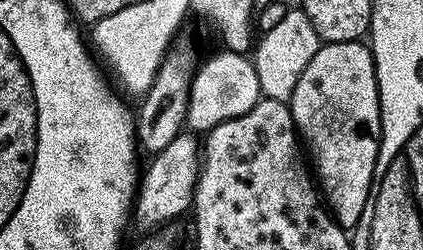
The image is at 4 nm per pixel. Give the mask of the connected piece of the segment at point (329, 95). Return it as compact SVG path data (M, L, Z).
M357 41L340 44L327 42L319 46L316 55L309 60L297 80L288 104L293 113L295 128L309 154L316 159L316 177L327 206L341 227L348 231L357 228L369 206L382 131L378 80L375 77L374 56L369 46Z

